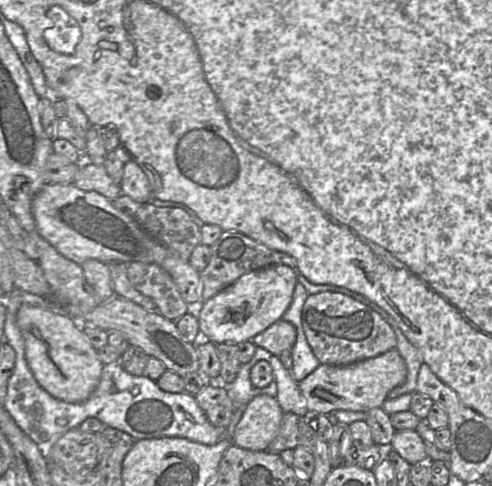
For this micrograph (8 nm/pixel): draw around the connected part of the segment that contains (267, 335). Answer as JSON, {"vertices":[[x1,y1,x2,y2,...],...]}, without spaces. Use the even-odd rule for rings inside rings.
{"vertices":[[280,319,249,341,278,357,284,351,292,350,296,337,294,325]]}

